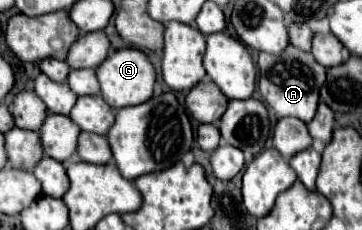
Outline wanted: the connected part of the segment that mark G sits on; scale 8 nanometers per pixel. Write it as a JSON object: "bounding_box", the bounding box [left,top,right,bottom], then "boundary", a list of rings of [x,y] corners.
{"bounding_box":[96,47,156,109],"boundary":[[[130,47],[110,53],[108,59],[96,69],[96,75],[100,81],[104,101],[114,109],[140,105],[142,101],[150,99],[156,83],[156,69],[150,63],[150,59],[140,49],[130,49]]]}

